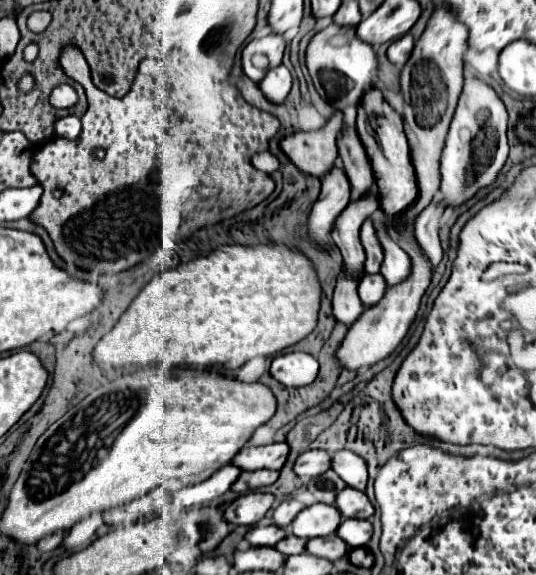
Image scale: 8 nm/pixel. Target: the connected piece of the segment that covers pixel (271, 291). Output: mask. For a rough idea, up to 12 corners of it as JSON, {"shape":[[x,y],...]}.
{"shape":[[284,244],[156,274],[106,368],[236,370],[306,338],[322,286]]}

